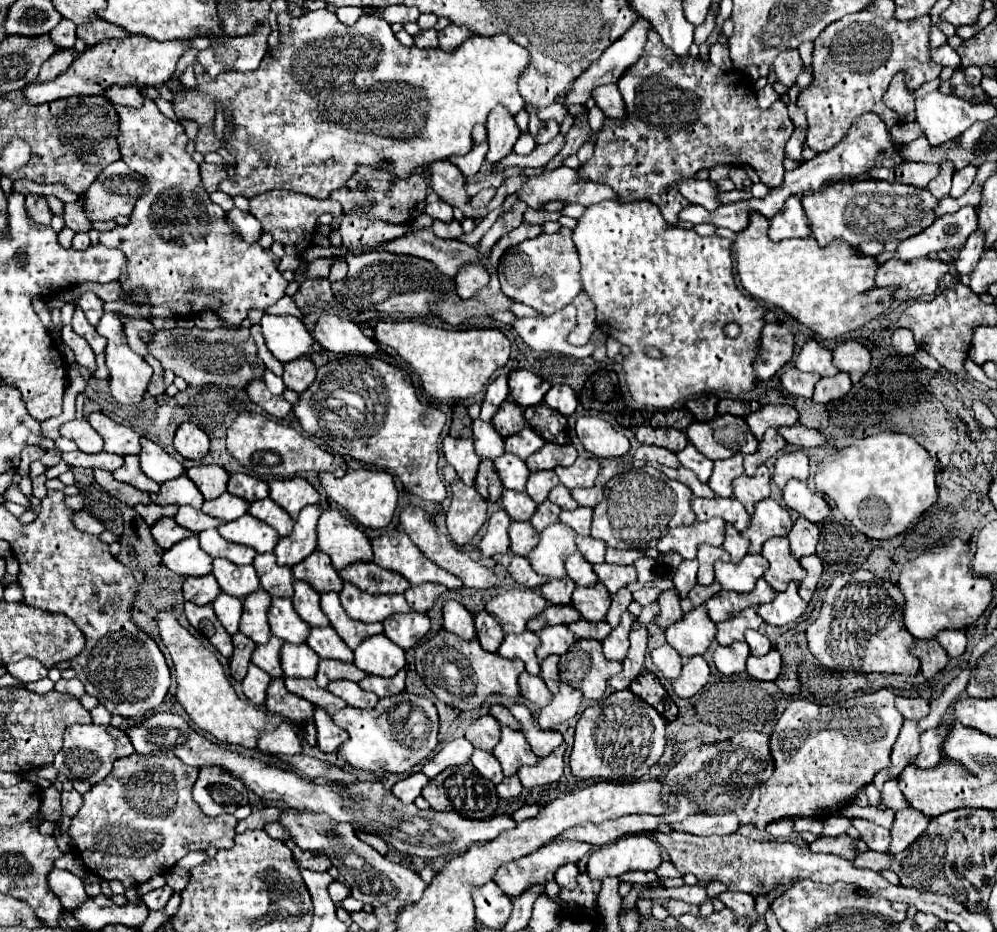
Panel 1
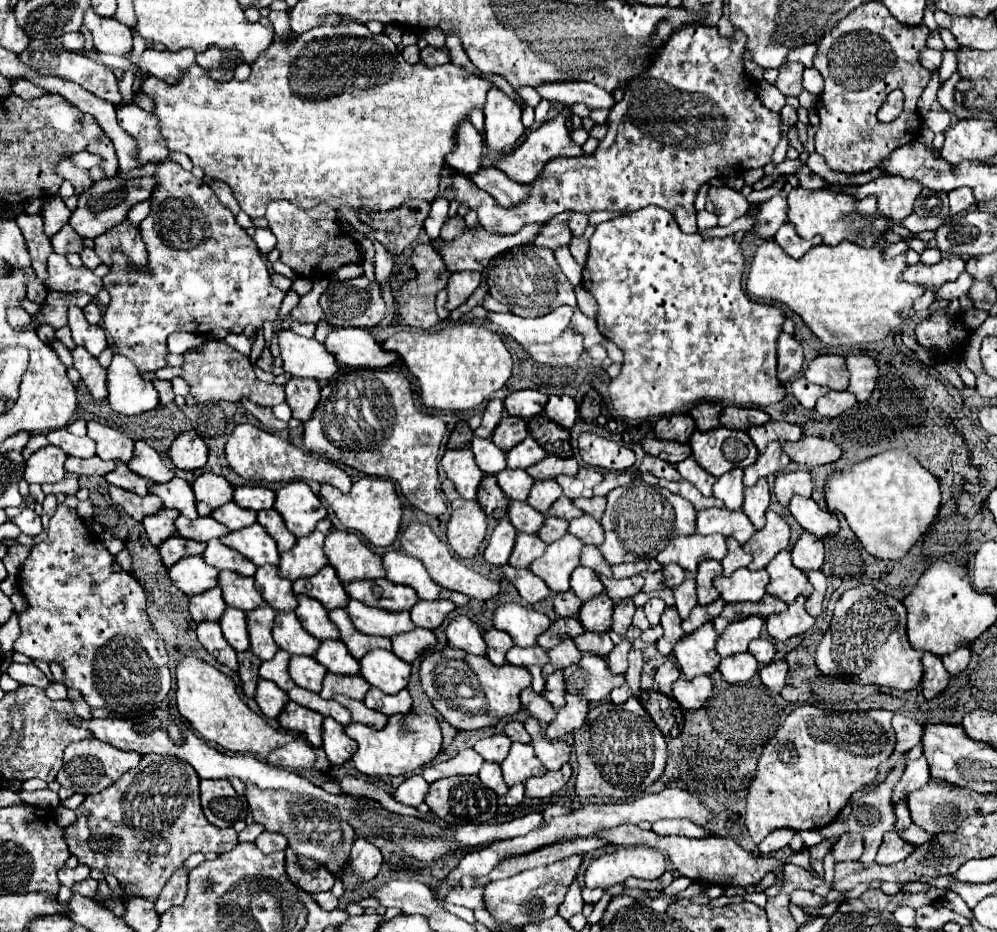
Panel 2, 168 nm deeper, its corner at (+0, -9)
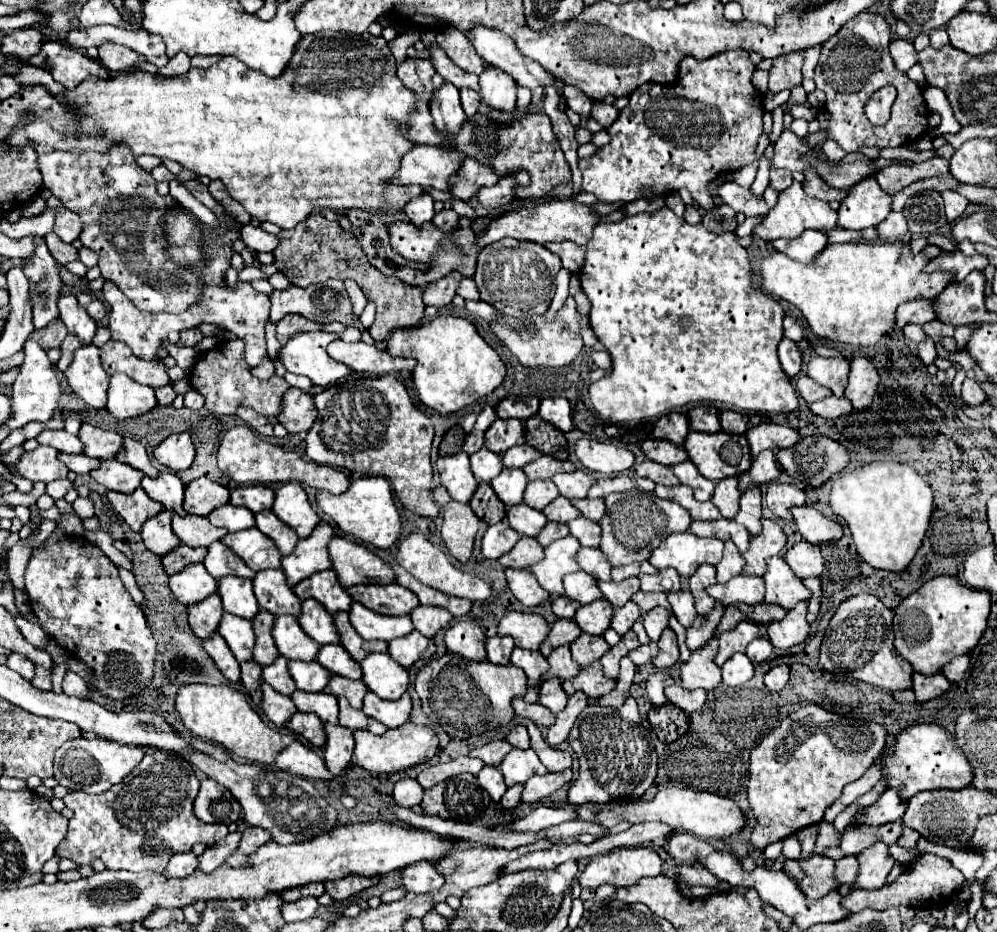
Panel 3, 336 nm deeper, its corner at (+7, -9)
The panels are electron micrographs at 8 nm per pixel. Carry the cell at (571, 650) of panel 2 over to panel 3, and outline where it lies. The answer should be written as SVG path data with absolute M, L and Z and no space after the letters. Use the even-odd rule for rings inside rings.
M566 645L556 649L556 651L552 651L552 655L548 657L548 663L550 663L550 669L544 675L544 679L552 679L552 677L572 679L580 671L578 663L570 655L570 647L566 647Z

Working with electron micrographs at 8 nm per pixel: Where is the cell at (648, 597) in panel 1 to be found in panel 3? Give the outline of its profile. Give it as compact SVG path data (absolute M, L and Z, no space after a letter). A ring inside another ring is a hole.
M656 607L648 613L648 617L644 619L644 627L646 627L646 633L652 641L660 639L662 631L668 627L668 619L670 619L670 611L664 607Z

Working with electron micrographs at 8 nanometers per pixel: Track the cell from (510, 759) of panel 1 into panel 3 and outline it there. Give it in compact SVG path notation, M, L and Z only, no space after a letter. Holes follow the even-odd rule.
M512 749L500 765L500 771L506 779L506 785L526 783L532 775L544 775L548 769L542 765L534 749Z

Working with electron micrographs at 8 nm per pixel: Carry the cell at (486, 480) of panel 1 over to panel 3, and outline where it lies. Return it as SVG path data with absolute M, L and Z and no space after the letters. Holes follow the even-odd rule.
M488 483L478 485L476 493L470 499L470 507L488 525L500 523L506 517L506 505L500 503L500 499L494 495L494 491Z

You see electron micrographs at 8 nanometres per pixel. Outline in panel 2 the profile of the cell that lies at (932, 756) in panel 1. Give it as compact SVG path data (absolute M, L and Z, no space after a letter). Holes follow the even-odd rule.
M925 757L909 761L901 781L895 785L893 801L899 801L901 795L909 795L913 789L921 789L929 779L931 779L931 775L929 775L929 767L927 767Z

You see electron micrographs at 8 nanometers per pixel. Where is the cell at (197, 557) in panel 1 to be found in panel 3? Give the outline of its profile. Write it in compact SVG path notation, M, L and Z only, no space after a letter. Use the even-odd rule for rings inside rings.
M202 563L190 565L184 571L170 577L170 589L174 597L184 605L194 605L216 593L218 583L216 579L206 571Z

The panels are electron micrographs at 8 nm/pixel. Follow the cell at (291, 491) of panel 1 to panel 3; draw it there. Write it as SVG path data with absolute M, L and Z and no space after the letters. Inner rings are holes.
M300 483L282 485L276 491L272 511L278 515L278 519L284 519L284 523L288 523L298 533L298 537L308 537L320 521Z

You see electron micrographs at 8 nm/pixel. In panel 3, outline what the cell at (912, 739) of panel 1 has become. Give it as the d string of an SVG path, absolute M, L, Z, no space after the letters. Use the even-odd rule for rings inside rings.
M844 857L844 859L834 863L834 879L836 879L836 883L850 885L850 883L854 883L856 875L858 875L856 857Z

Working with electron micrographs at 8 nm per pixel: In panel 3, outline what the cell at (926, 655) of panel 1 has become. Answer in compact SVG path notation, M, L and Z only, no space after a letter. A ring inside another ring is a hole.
M914 673L912 677L912 689L916 693L916 699L918 703L926 703L926 701L932 701L936 697L940 697L944 691L950 689L950 681L944 679L942 673L936 673L936 675L930 675L930 677L924 677L920 673Z

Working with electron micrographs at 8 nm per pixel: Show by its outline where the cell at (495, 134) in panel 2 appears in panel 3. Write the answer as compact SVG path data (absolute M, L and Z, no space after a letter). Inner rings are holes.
M488 67L480 75L480 95L482 99L500 111L514 111L516 105L516 83L504 75L498 67Z

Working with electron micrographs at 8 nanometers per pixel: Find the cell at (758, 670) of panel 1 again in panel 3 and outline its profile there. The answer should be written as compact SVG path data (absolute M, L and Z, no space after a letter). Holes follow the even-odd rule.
M788 665L772 667L764 677L764 683L770 691L782 691L788 681L790 681L790 667Z

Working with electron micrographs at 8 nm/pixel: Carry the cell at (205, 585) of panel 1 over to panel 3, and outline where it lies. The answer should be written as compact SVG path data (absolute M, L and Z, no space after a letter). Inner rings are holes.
M218 593L188 607L188 621L200 639L210 639L216 633L222 617L222 599Z

